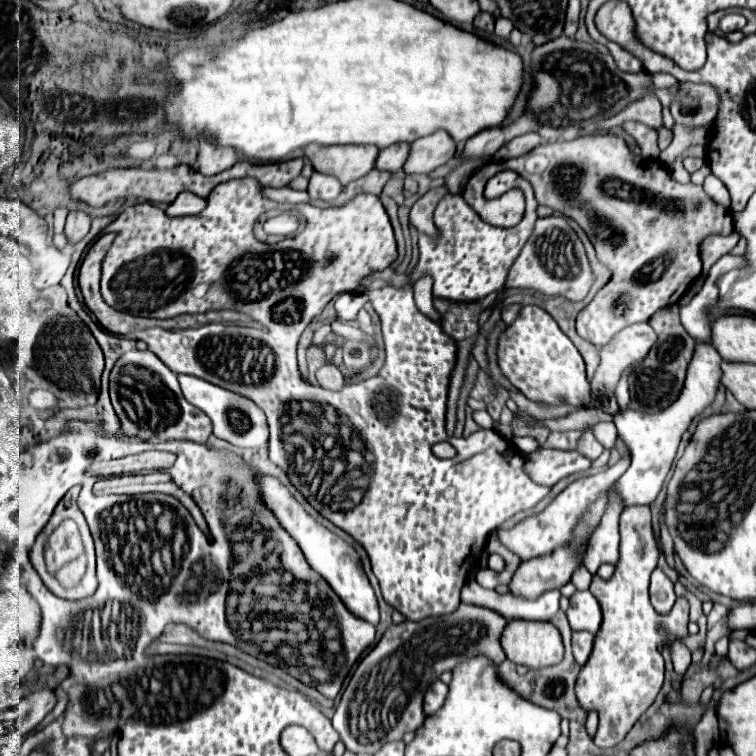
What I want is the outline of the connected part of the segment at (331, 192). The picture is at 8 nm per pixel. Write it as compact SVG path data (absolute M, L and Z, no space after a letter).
M314 172L308 182L308 194L310 198L320 198L320 200L334 200L342 190L342 184L334 176L326 176L320 172Z

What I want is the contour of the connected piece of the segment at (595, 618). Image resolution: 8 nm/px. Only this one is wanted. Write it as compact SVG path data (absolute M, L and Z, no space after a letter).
M588 590L572 594L570 608L566 614L568 614L568 622L572 630L586 630L590 634L596 634L602 622L600 604Z

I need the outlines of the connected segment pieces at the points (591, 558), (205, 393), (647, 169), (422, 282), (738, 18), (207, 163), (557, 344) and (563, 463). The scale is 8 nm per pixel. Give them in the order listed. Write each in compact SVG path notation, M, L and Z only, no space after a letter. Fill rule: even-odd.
M616 490L610 492L610 502L606 506L606 512L590 536L588 550L584 556L584 566L590 574L596 574L598 566L602 562L616 564L619 560L619 519L624 510L624 500L616 494Z
M178 376L178 380L180 380L182 392L184 392L184 398L208 414L208 418L214 424L214 434L218 438L222 438L234 446L242 446L242 448L260 448L260 446L268 444L266 416L264 416L262 408L258 408L250 398L240 396L236 392L230 392L226 388L220 388L216 384L210 384L202 378Z
M590 134L572 142L540 144L520 158L488 162L472 174L462 190L466 204L470 204L470 208L474 208L488 224L512 228L524 214L522 190L508 190L493 200L487 200L483 195L486 178L504 168L526 176L528 182L550 182L536 184L550 186L544 188L546 192L552 192L550 208L576 220L584 228L594 244L598 260L612 272L610 282L596 292L592 302L576 318L578 334L594 346L604 346L616 332L630 324L650 320L662 306L676 304L702 272L702 238L714 234L728 236L732 232L730 210L716 204L702 186L678 184L672 180L664 162L636 162L622 136ZM562 168L570 168L570 178L560 176ZM562 180L568 184L562 184ZM644 266L648 266L648 270L644 270ZM618 300L626 302L622 314L616 314Z
M430 276L418 278L418 282L414 284L414 298L416 298L416 306L420 308L420 312L424 312L426 316L434 316L434 320L438 320L438 324L442 324L442 316L432 306L432 280L430 280Z
M724 14L720 18L720 32L722 34L728 34L728 32L734 32L734 30L742 30L746 26L746 18L742 14Z
M204 140L198 144L198 170L206 176L218 174L238 160L234 148L222 148L220 144L210 144L210 140Z
M528 304L522 306L516 320L500 334L496 348L498 364L502 374L512 386L534 402L546 406L590 406L594 396L586 376L586 367L580 352L572 340L558 328L556 320L550 318L542 308Z
M538 448L538 452L530 452L530 456L526 456L526 474L542 486L554 486L560 478L588 468L590 460L578 450L564 452Z

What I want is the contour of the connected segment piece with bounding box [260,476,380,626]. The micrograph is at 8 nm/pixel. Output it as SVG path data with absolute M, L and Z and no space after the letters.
M262 476L260 478L260 486L262 486L262 496L266 506L274 512L274 516L280 520L280 524L286 528L286 532L298 542L300 550L304 552L308 564L326 578L326 582L332 586L332 590L340 596L340 600L344 602L344 606L358 618L370 622L370 624L378 624L380 614L378 614L378 600L376 594L368 582L368 576L362 570L360 564L360 556L358 552L344 542L342 538L338 538L334 532L330 532L328 528L324 528L320 522L316 522L300 504L298 500L290 494L290 490L274 476Z

